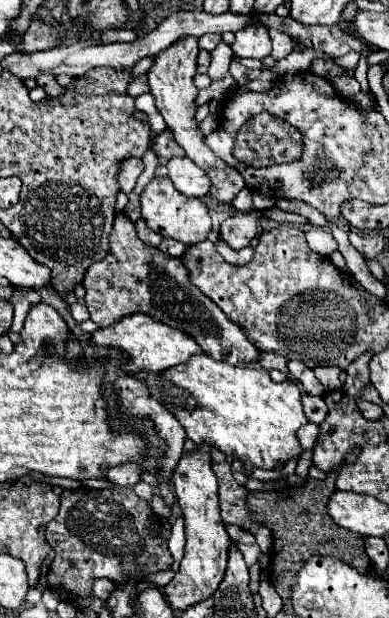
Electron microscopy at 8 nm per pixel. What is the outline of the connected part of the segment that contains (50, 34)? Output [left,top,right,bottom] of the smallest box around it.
[19,19,57,53]

